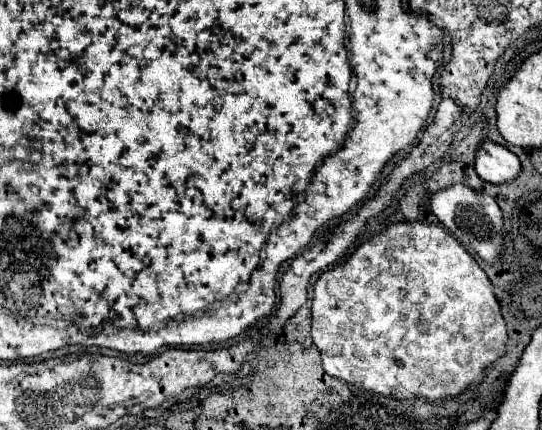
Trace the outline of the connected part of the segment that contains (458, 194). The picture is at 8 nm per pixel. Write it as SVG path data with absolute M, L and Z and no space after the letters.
M461 183L441 189L429 199L435 217L469 249L473 249L481 259L495 263L503 253L503 215L493 197L473 191Z

